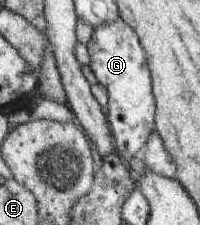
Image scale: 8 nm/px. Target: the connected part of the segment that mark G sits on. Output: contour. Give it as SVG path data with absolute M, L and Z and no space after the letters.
M121 17L94 27L86 46L89 66L108 93L107 119L115 149L129 161L132 156L141 155L155 126L156 103L144 49L134 29Z

